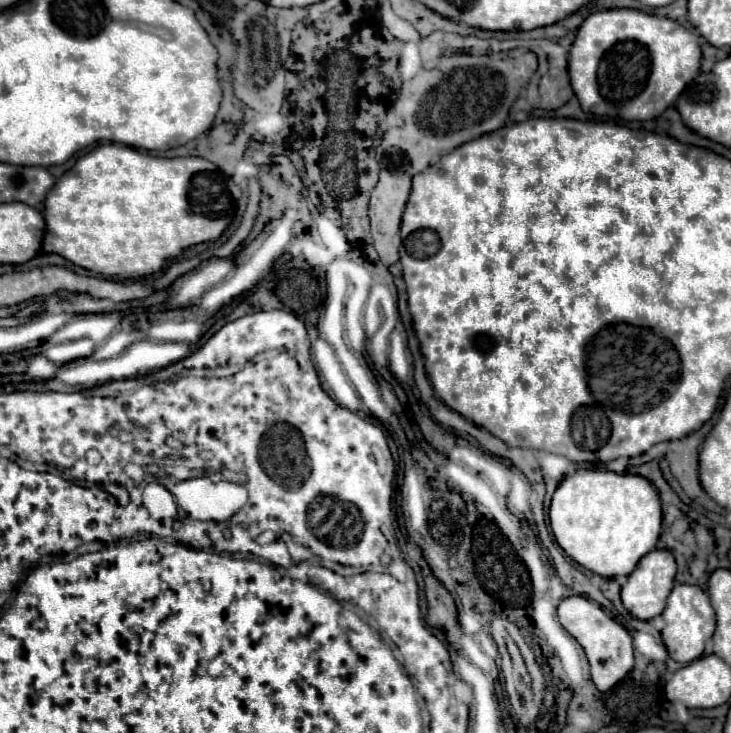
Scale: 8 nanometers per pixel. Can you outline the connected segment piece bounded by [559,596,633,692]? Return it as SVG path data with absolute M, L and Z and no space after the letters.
M569 596L559 604L559 622L561 626L583 646L589 666L591 666L591 680L599 692L607 692L619 680L627 676L633 668L633 646L631 636L627 630L609 618L599 604L585 596Z

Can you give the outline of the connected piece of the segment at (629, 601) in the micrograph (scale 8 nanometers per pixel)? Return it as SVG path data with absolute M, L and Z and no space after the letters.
M651 550L647 556L643 556L643 560L639 560L635 572L631 572L625 586L621 588L623 606L639 620L651 620L651 618L659 616L663 612L665 600L673 588L675 570L677 570L675 558L669 550Z

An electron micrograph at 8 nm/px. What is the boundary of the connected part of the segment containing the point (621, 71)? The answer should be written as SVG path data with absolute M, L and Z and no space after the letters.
M625 8L623 10L599 10L599 12L593 12L589 18L585 18L585 22L581 24L581 28L577 32L577 38L575 38L573 46L571 46L571 52L569 52L569 80L571 80L571 88L573 88L575 96L581 102L581 108L585 112L591 112L591 114L621 116L623 120L653 120L659 114L663 114L669 106L675 104L675 100L683 92L683 88L699 74L699 68L701 68L701 48L697 44L695 34L687 32L675 20L661 18L661 16L655 16L655 14L645 14L645 12L639 12L639 10L625 10Z

